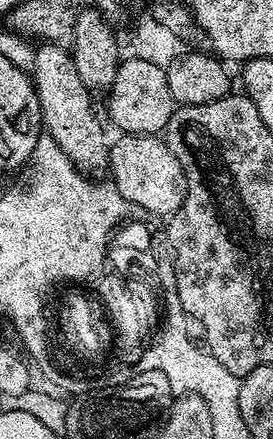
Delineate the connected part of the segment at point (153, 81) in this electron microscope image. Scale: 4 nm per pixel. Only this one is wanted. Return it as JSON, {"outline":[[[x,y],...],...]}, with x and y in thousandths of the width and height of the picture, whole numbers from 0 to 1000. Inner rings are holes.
{"outline":[[[469,130],[440,139],[429,173],[407,203],[388,207],[385,223],[410,282],[425,287],[425,298],[454,305],[593,308],[648,248],[648,235],[619,210],[608,157],[509,132]]]}

